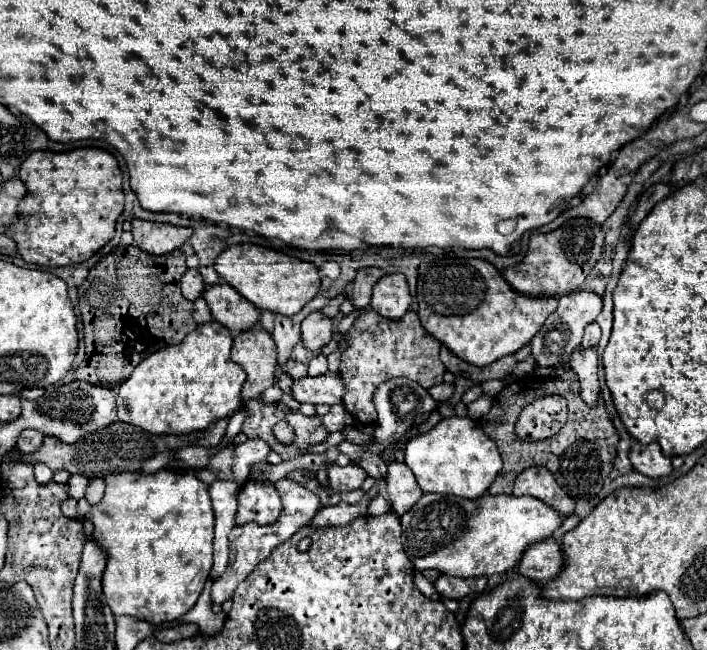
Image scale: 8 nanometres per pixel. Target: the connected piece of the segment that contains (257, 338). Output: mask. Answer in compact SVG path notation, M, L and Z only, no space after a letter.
M261 326L239 332L233 338L231 360L237 362L247 374L243 384L243 400L263 394L275 382L277 350L271 334Z

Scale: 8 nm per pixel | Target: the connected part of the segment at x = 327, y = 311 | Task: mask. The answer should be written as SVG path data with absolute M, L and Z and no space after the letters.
M341 294L341 296L337 296L337 298L333 298L321 312L327 316L327 318L331 318L331 320L335 320L337 316L339 316L339 304L345 300L345 296Z

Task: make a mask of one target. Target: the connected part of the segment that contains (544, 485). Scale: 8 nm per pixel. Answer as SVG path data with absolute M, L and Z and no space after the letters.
M527 468L517 476L513 496L525 494L543 500L561 516L571 516L575 512L575 502L563 492L547 468Z

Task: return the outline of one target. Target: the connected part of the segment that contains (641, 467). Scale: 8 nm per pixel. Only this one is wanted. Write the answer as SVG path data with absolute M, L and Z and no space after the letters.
M633 442L631 452L629 452L629 460L637 472L641 472L643 476L649 476L653 480L669 476L673 472L671 458L663 456L659 444L643 446L639 442Z

